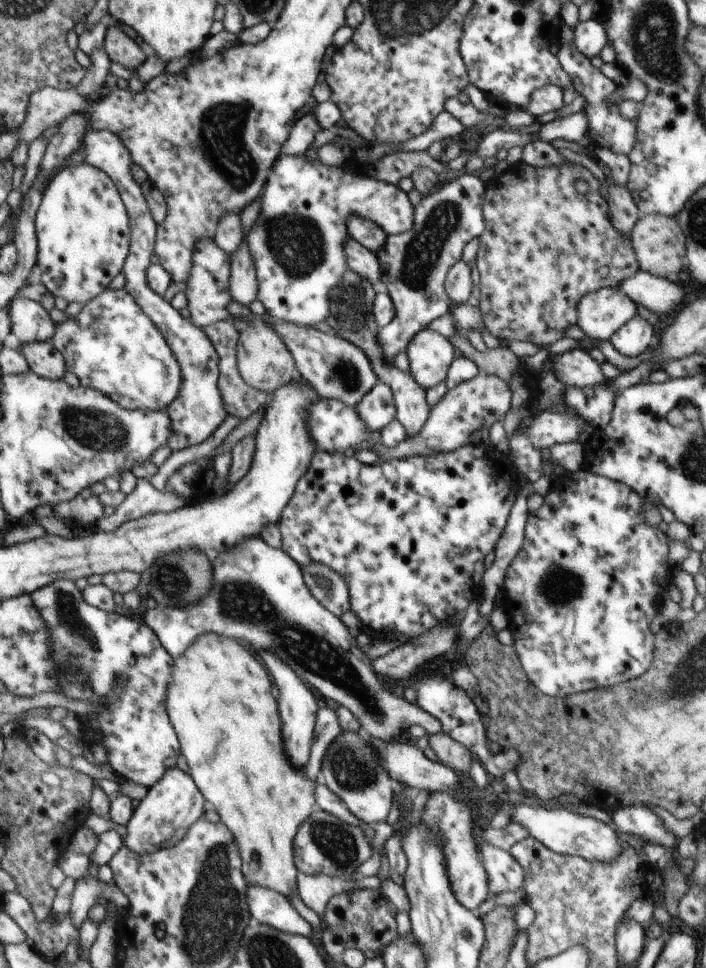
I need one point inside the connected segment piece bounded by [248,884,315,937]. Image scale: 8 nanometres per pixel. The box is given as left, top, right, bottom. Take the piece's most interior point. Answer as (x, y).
(267, 905)

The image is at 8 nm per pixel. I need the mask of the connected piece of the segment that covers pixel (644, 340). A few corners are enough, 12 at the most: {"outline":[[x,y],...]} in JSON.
{"outline":[[636,314],[610,336],[623,356],[651,346],[653,327]]}

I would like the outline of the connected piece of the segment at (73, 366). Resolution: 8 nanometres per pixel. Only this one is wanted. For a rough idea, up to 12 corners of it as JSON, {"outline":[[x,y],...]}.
{"outline":[[125,288],[57,324],[68,371],[123,405],[167,410],[183,375]]}

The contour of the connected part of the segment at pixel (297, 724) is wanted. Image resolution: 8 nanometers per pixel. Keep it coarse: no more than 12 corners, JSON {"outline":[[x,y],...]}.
{"outline":[[263,652],[279,687],[286,754],[296,769],[312,755],[315,692],[279,656]]}

